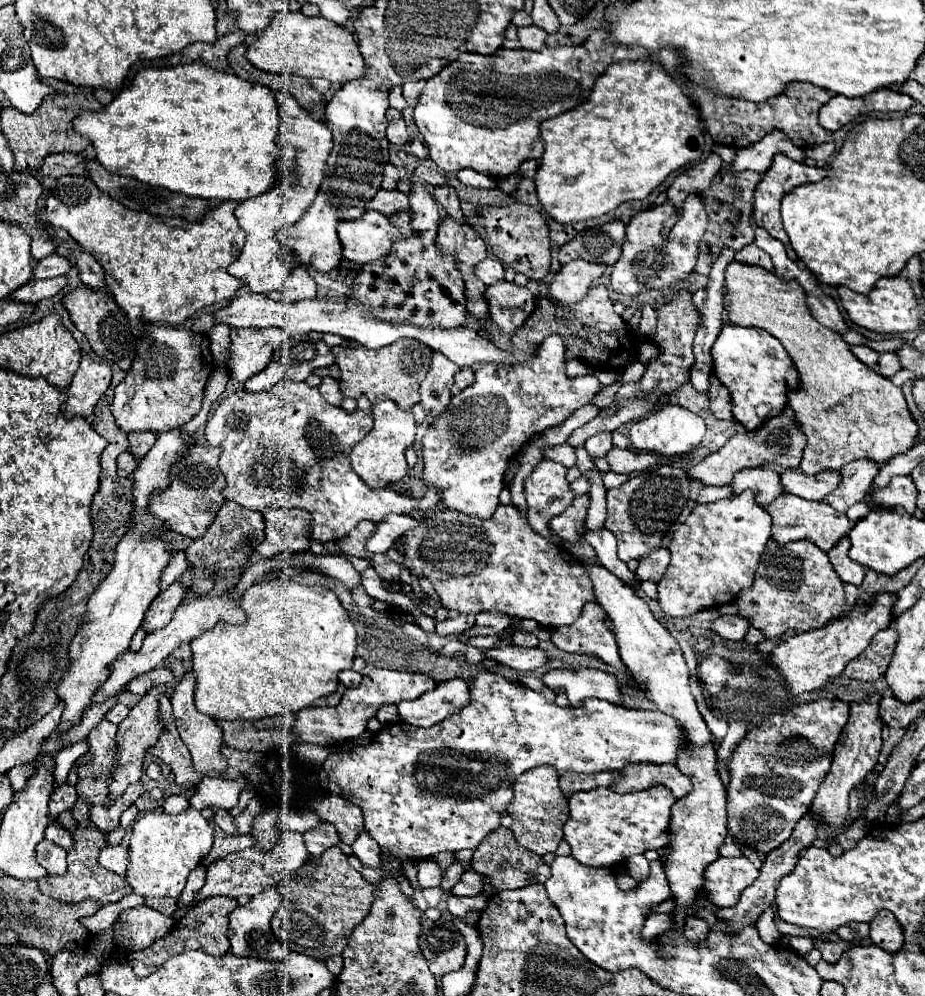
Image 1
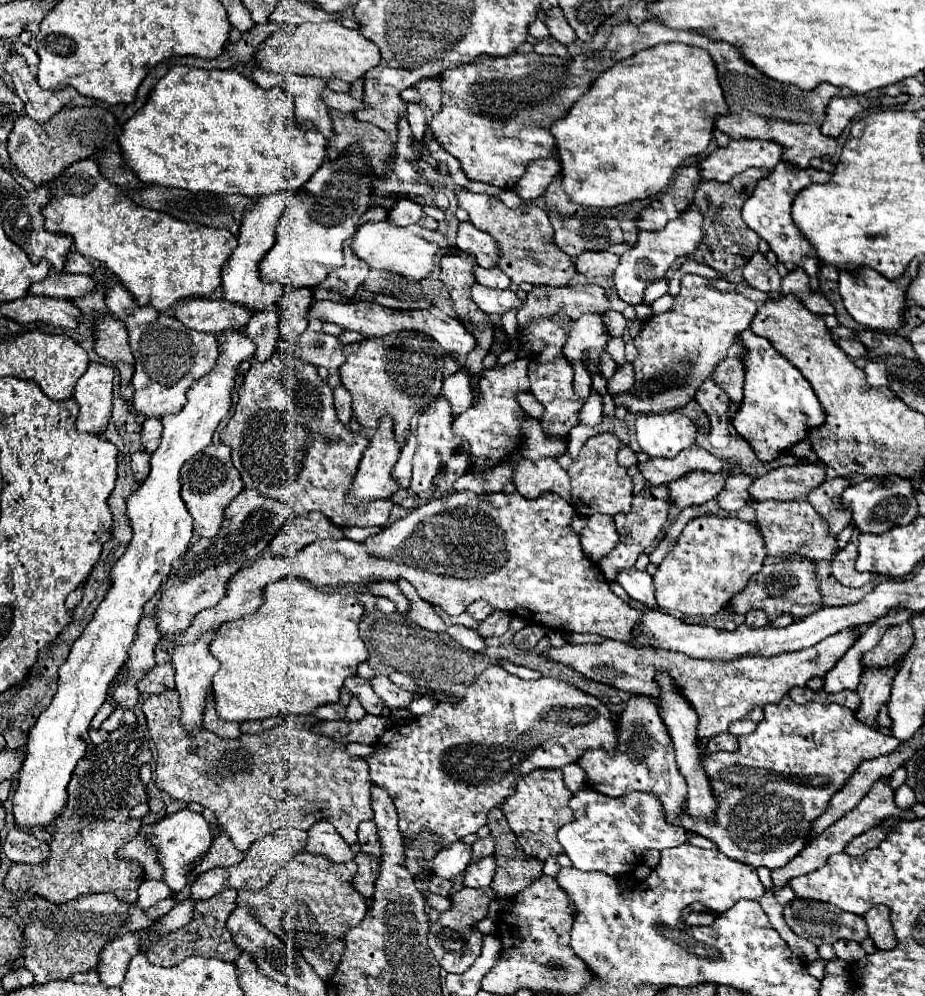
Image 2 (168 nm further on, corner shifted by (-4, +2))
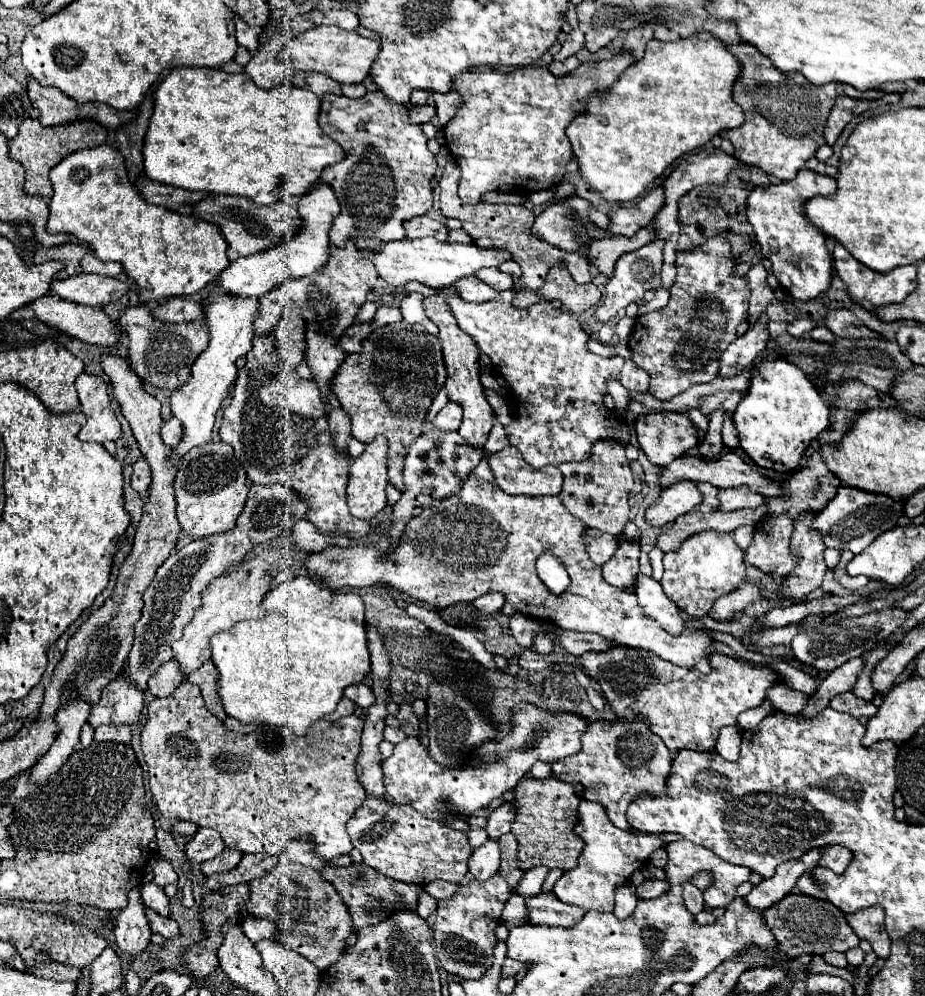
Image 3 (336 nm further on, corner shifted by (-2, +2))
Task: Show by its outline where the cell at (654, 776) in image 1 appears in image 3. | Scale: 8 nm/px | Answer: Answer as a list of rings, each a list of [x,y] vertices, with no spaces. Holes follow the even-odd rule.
[[[593,721],[581,739],[581,751],[551,765],[551,775],[571,783],[581,799],[603,805],[609,821],[619,829],[631,829],[625,811],[643,791],[661,793],[671,769],[671,753],[665,743],[651,733],[647,723],[633,721]]]

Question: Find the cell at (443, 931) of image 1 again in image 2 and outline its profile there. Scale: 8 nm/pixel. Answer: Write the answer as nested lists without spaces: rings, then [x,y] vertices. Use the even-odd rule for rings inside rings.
[[[463,887],[461,891],[451,895],[453,907],[449,911],[441,913],[441,917],[435,923],[429,925],[429,935],[427,935],[429,947],[431,947],[437,963],[441,965],[441,969],[445,969],[447,973],[463,973],[479,957],[483,935],[477,933],[471,925],[487,915],[491,899],[495,899],[495,895],[493,895],[493,891],[489,887],[487,889],[469,889],[469,887]]]

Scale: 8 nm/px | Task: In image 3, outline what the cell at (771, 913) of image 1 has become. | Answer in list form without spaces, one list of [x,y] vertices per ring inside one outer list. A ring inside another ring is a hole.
[[[804,873],[796,883],[797,890],[805,895],[813,896],[827,901],[825,893],[813,885],[808,873]]]

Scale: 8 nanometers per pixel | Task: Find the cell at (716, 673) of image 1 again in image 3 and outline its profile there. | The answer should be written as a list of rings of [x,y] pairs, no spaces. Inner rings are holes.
[[[613,647],[609,651],[601,653],[583,653],[581,665],[589,671],[593,679],[603,687],[603,693],[617,715],[619,721],[631,723],[635,719],[643,719],[649,723],[651,731],[663,739],[669,751],[677,753],[679,749],[691,749],[691,751],[713,751],[715,741],[719,735],[719,729],[725,725],[735,725],[739,713],[757,707],[763,703],[765,693],[769,687],[777,683],[777,673],[769,667],[749,667],[745,663],[739,663],[723,653],[715,653],[711,657],[711,673],[703,675],[697,669],[683,669],[677,667],[669,661],[663,661],[661,657],[655,657],[653,653],[647,653],[645,649],[623,649],[623,647]]]

